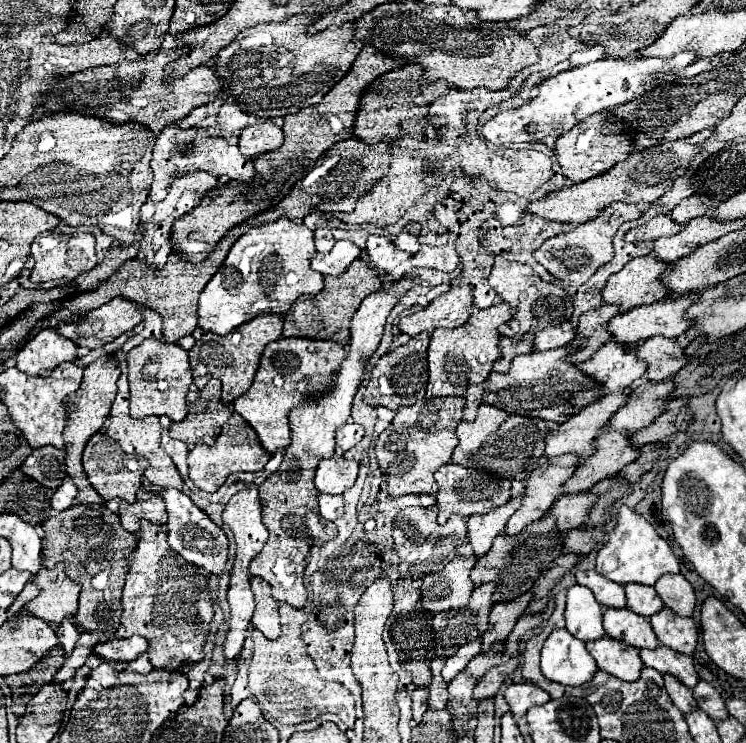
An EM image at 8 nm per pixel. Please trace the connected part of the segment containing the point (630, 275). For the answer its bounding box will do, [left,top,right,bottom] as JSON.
[603,255,671,311]

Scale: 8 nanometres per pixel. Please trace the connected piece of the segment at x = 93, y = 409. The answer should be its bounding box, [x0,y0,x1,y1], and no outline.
[63,357,119,503]

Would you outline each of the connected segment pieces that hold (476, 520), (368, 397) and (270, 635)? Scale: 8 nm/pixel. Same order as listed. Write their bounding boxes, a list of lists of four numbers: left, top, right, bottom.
[[467,491,523,557],[363,333,431,411],[251,577,279,639]]

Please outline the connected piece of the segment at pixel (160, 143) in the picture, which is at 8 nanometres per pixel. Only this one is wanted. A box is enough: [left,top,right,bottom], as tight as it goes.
[149,123,253,201]

